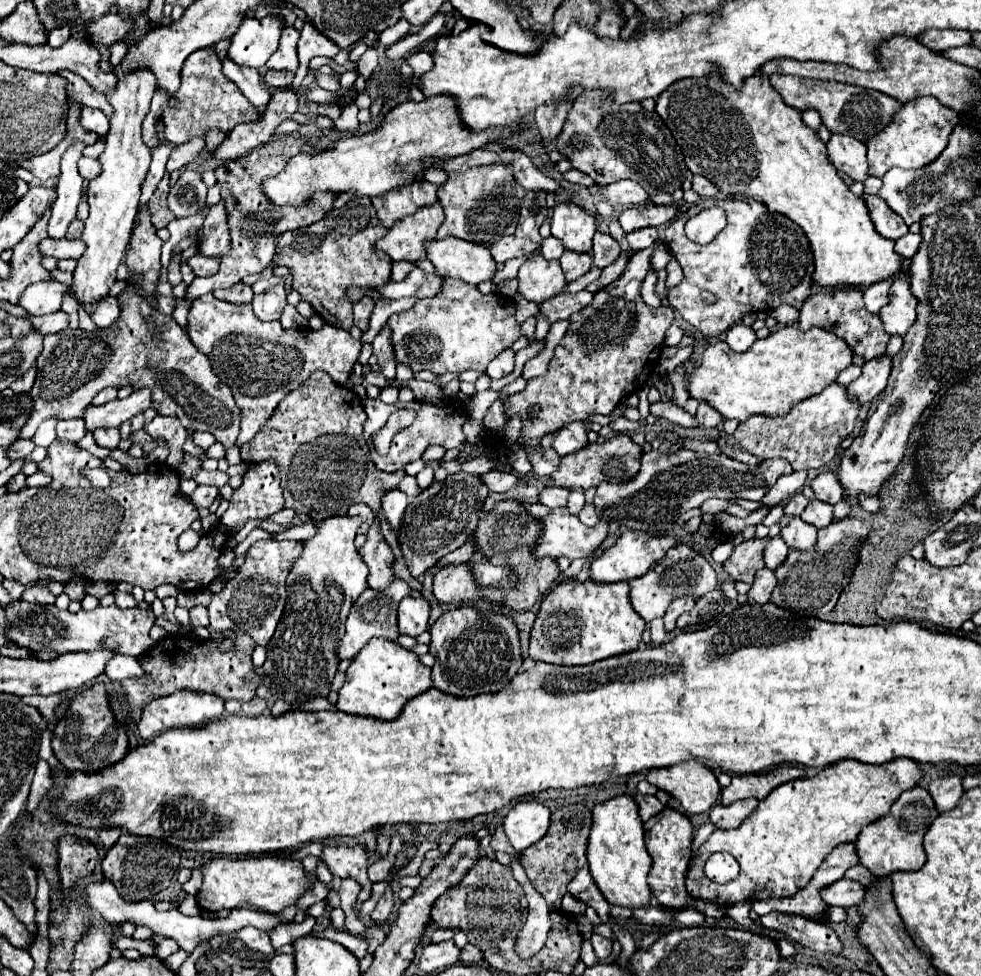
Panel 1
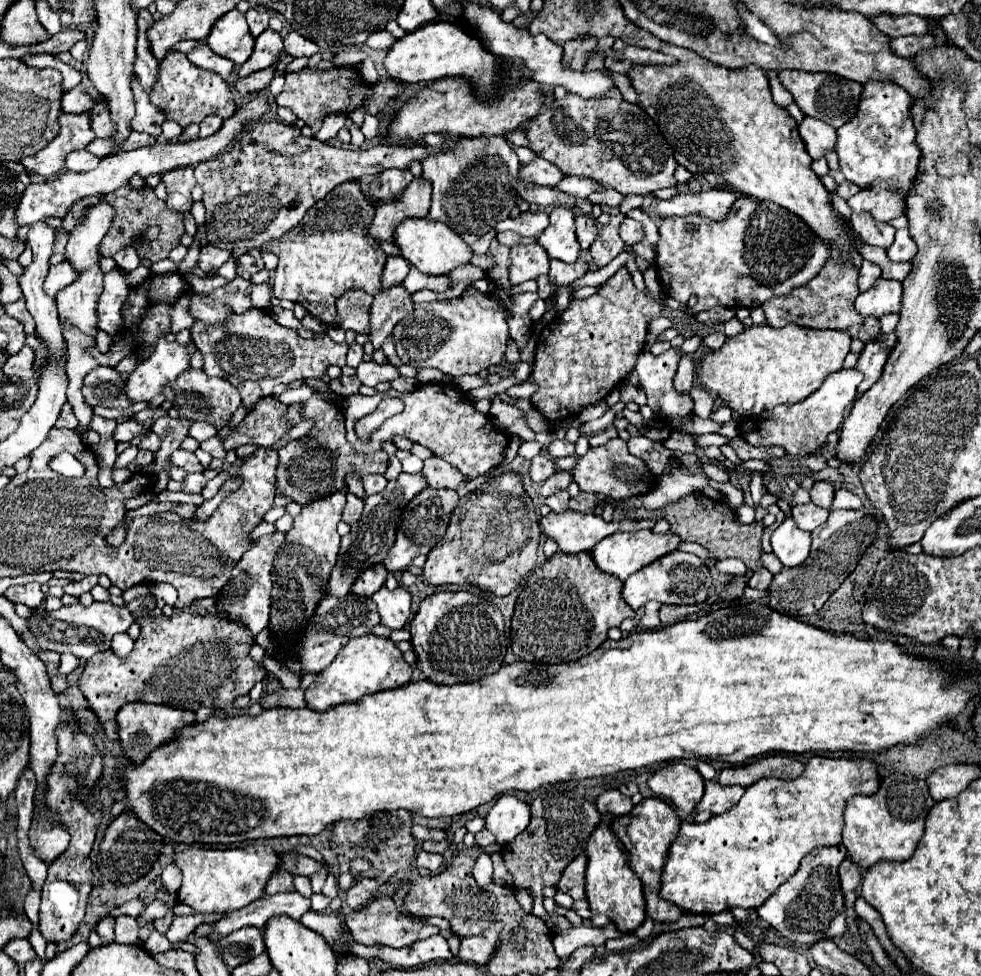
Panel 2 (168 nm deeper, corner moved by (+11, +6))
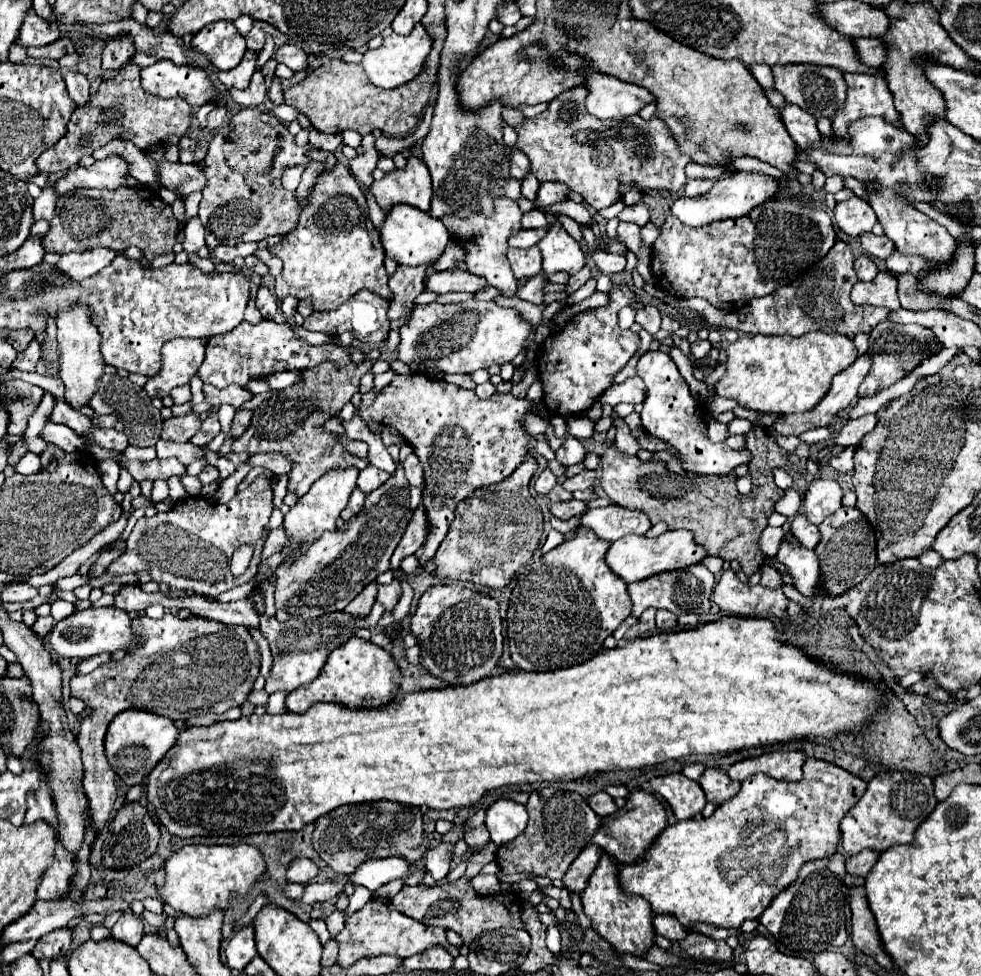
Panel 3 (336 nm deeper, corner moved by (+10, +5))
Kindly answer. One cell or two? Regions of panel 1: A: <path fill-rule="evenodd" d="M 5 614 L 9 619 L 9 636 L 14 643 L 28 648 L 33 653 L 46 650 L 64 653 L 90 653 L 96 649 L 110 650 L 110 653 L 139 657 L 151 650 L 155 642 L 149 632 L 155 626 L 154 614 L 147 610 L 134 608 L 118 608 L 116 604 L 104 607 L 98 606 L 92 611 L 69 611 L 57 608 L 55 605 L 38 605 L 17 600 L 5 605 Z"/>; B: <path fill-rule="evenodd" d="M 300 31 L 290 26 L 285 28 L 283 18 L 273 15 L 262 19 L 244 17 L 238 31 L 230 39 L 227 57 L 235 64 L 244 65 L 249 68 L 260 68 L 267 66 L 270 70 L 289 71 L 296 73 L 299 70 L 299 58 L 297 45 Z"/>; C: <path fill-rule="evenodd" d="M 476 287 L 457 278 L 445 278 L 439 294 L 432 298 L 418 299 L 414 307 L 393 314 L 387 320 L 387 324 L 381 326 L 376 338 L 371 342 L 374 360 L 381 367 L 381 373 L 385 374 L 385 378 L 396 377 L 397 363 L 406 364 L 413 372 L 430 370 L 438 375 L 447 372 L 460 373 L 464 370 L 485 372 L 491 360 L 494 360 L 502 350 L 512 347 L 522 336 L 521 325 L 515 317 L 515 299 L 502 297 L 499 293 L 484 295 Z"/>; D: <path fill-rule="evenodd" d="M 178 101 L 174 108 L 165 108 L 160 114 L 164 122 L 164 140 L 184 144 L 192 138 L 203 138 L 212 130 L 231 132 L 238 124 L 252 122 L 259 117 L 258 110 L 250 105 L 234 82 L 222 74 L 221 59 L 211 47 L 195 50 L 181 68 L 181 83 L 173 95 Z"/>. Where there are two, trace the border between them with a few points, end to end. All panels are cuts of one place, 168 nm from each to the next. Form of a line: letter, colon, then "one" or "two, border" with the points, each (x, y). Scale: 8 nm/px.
A: one
B: two, border (285, 28), (279, 33), (277, 47), (265, 64)
C: two, border (387, 324), (390, 326), (391, 344), (394, 358), (397, 362)
D: one

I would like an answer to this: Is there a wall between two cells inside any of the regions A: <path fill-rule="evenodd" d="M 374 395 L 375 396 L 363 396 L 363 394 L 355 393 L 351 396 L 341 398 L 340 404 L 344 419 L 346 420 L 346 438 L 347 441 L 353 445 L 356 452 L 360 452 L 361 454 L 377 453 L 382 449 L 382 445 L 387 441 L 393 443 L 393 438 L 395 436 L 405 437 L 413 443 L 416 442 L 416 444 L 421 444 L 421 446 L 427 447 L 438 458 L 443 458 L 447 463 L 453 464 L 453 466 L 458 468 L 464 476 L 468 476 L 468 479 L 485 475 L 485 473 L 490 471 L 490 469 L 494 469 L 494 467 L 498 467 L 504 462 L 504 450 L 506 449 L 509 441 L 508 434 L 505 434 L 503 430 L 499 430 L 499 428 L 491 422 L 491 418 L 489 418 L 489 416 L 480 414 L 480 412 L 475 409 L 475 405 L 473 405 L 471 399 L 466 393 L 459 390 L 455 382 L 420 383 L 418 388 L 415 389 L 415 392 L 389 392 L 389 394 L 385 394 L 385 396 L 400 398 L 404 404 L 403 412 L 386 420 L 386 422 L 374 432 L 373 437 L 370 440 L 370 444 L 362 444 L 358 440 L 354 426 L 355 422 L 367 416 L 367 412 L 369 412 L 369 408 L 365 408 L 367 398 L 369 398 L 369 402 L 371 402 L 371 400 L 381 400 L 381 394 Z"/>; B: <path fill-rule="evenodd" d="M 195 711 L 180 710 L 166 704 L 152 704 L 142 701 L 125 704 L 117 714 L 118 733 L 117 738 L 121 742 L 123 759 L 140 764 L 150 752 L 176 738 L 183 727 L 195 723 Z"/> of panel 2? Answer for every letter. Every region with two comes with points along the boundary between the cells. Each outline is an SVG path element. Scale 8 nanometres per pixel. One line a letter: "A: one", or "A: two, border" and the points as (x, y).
A: one
B: one

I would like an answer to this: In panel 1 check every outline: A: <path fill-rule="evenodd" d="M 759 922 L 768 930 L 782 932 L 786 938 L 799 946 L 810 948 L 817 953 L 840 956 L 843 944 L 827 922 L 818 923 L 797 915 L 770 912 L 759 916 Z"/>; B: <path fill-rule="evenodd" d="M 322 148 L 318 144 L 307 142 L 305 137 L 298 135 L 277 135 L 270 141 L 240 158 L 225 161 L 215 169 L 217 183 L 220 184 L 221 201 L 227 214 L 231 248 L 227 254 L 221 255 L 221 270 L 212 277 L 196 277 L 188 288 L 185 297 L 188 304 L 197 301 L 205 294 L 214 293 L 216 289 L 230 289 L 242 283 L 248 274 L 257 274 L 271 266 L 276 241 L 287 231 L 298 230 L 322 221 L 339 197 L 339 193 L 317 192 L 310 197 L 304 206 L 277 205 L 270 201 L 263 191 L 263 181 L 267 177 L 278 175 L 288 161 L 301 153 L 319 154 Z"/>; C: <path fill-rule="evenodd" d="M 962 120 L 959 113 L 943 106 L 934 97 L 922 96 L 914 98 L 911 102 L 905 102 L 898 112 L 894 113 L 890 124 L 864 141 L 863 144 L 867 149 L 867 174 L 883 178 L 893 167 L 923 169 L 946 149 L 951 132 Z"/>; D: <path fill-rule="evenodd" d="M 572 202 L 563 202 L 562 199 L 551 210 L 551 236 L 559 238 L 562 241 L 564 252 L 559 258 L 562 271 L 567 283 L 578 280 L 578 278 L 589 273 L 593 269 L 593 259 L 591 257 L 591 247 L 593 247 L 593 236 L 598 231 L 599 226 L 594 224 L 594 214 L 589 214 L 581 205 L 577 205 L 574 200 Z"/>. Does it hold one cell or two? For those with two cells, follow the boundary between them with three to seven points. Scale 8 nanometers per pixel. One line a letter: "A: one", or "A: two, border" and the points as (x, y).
A: one
B: one
C: one
D: two, border (564, 251), (568, 249), (571, 252), (590, 253)

